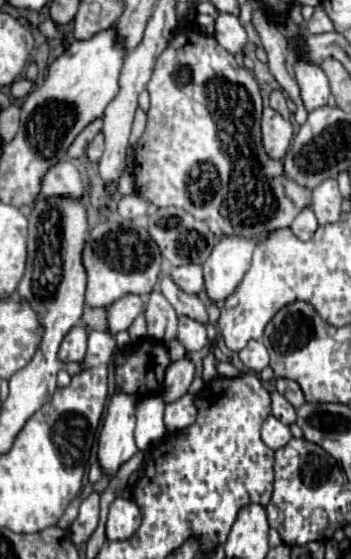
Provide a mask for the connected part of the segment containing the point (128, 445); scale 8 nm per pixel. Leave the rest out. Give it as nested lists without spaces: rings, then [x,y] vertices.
[[[114,393],[98,441],[98,463],[106,477],[114,477],[118,469],[138,453],[134,443],[134,411],[136,397]]]

